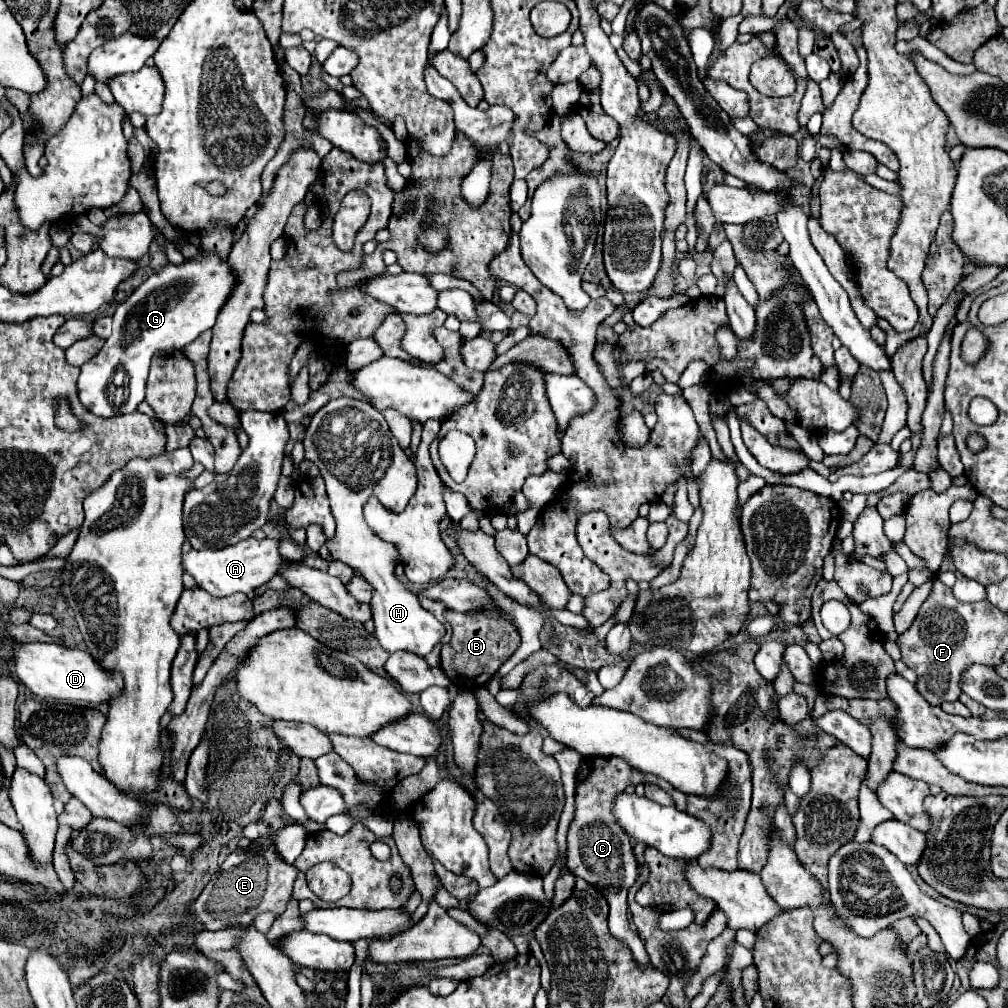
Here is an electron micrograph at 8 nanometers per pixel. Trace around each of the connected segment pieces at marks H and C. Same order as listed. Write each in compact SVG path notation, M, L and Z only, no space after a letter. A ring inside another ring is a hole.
M352 397L334 399L316 411L302 443L306 459L318 465L320 475L326 481L332 515L336 519L336 535L322 545L318 551L320 557L350 565L374 587L374 597L370 601L376 623L374 635L388 653L408 651L420 657L428 655L444 637L446 629L432 613L422 609L418 597L394 577L394 565L398 563L396 547L374 535L362 517L362 507L370 495L376 495L384 507L402 511L416 491L416 467L392 437L382 413L370 403ZM358 479L378 481L358 491Z
M620 757L608 759L608 765L602 769L604 769L604 773L602 775L598 773L596 779L592 779L590 771L586 771L586 763L582 763L578 769L576 813L574 813L574 821L570 823L570 829L568 829L568 863L566 863L566 867L576 877L582 877L584 881L588 881L592 887L596 887L602 893L602 897L610 905L610 915L608 915L610 933L618 941L624 941L628 945L636 965L650 967L650 957L644 949L642 939L634 931L630 931L630 925L628 925L626 895L628 895L628 889L636 881L638 863L636 863L634 853L632 853L632 843L626 837L626 833L620 829L620 825L612 819L610 807L612 807L612 801L618 793L622 793L628 785L638 785L638 783L660 785L664 791L668 791L672 795L676 809L682 809L682 811L686 807L686 795L680 793L678 789L674 789L674 785L668 785L668 781L664 781L662 777L656 777L650 773L640 773L638 769L632 769L626 761L620 761ZM586 777L590 777L590 779L586 779Z

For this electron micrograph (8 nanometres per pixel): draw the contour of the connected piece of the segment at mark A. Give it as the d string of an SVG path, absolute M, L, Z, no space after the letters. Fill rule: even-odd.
M244 539L236 545L224 547L224 549L190 549L188 553L184 553L182 557L182 567L186 573L190 573L198 587L202 587L204 591L208 591L214 597L226 597L232 593L252 593L258 585L264 585L266 581L270 581L280 563L284 563L286 559L278 553L278 541L274 539Z

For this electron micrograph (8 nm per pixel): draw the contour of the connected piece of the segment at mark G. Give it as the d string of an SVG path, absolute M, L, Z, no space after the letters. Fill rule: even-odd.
M204 253L198 261L186 261L180 267L168 263L162 271L150 275L126 301L118 305L116 313L112 315L114 319L112 335L106 339L104 349L100 349L96 357L92 357L80 367L78 395L82 405L98 417L114 417L136 411L138 403L144 401L144 385L146 385L152 355L164 349L182 349L184 345L192 343L202 331L212 329L218 311L222 309L224 301L232 291L232 285L234 285L234 277L230 273L228 263L220 261L216 255L204 255Z

